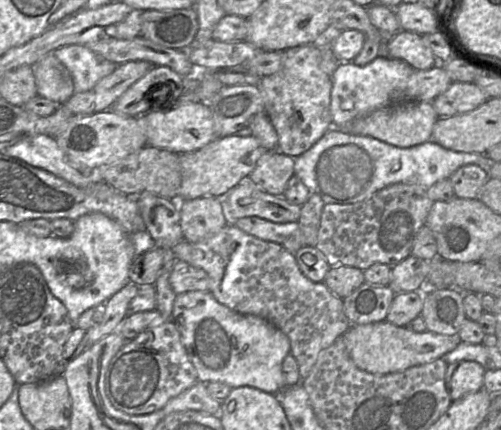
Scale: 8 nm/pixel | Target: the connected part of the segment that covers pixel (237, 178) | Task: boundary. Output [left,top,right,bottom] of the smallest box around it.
[179,134,265,200]

